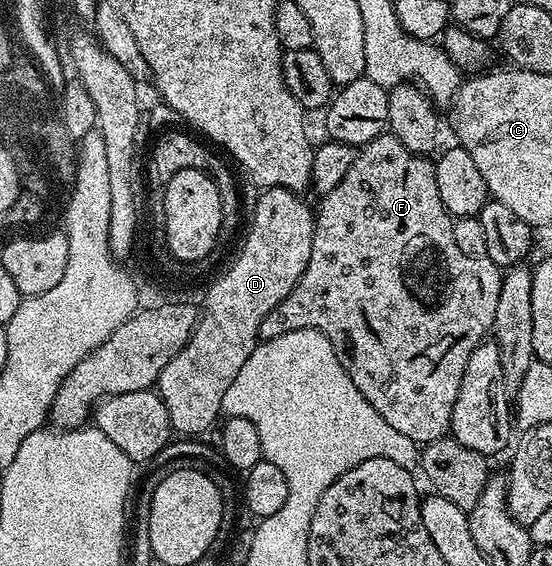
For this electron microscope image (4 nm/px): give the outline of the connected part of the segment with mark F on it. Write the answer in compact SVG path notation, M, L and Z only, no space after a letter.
M384 134L362 145L355 153L353 166L349 166L349 174L345 174L339 185L331 193L324 195L322 200L323 205L315 212L313 250L309 254L309 266L305 266L305 274L301 274L295 289L261 322L260 341L272 340L282 332L292 332L298 328L315 328L325 334L325 338L329 338L341 366L345 366L345 374L353 378L353 386L361 390L365 402L369 402L369 406L373 406L373 410L377 410L377 414L381 414L381 418L385 418L385 422L389 422L393 430L405 434L405 438L420 446L444 439L451 431L453 402L457 402L457 390L461 386L469 354L473 354L477 345L488 339L489 333L495 327L497 297L501 295L503 272L487 255L469 258L469 254L461 254L461 249L453 238L455 220L445 210L441 194L437 194L434 163L426 155L405 150L405 146L401 146L396 136Z

